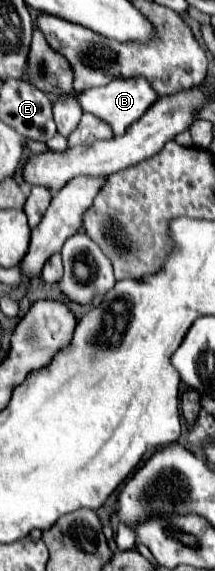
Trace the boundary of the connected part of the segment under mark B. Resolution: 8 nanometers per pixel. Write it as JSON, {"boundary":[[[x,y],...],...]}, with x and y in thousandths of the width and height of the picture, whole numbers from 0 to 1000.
{"boundary":[[[642,133],[642,137],[605,137],[605,140],[558,137],[558,140],[530,140],[493,151],[409,154],[381,165],[363,165],[353,172],[363,172],[363,182],[391,196],[437,200],[447,207],[474,207],[474,214],[512,217],[512,224],[540,238],[540,235],[577,235],[577,228],[586,228],[586,221],[605,221],[605,214],[642,214],[642,207],[726,179],[735,165],[698,154],[679,137]]]}

